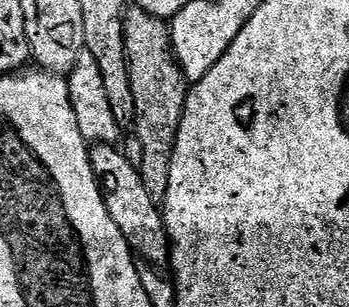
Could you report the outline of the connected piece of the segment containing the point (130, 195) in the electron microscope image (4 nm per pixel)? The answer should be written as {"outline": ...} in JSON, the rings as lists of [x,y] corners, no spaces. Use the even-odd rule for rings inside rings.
{"outline":[[[111,143],[93,144],[89,148],[89,155],[90,165],[106,201],[106,210],[114,220],[114,225],[122,229],[133,252],[145,264],[157,269],[163,268],[163,263],[165,266],[169,262],[172,253],[172,247],[168,244],[168,230],[164,224],[164,212],[146,193],[139,166],[129,161],[127,154]]]}

